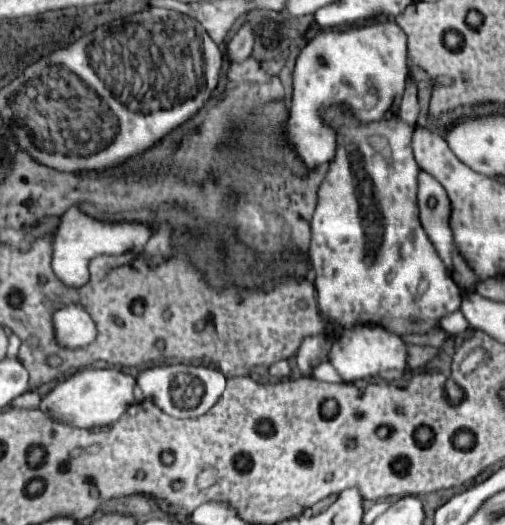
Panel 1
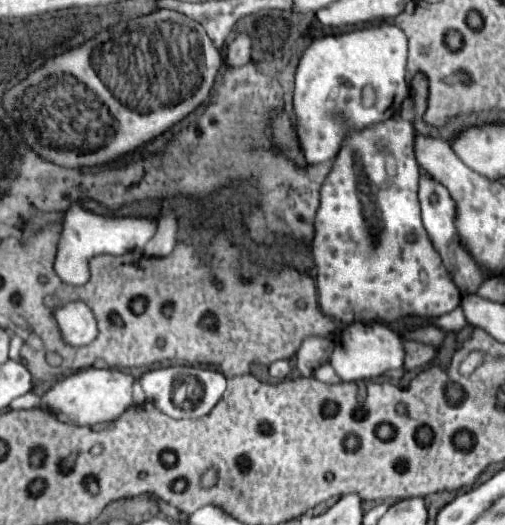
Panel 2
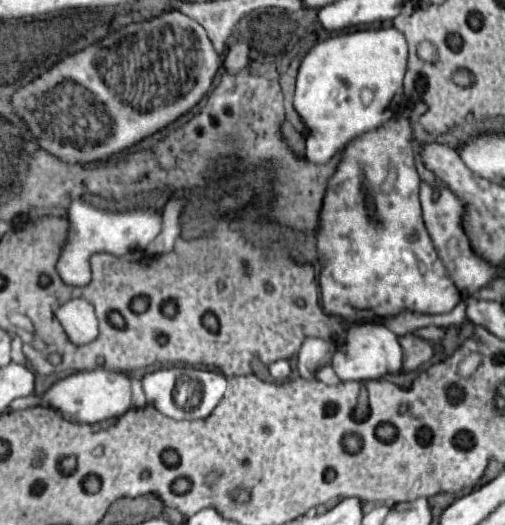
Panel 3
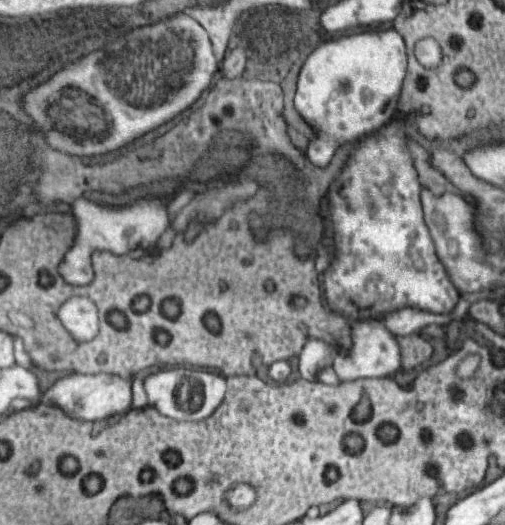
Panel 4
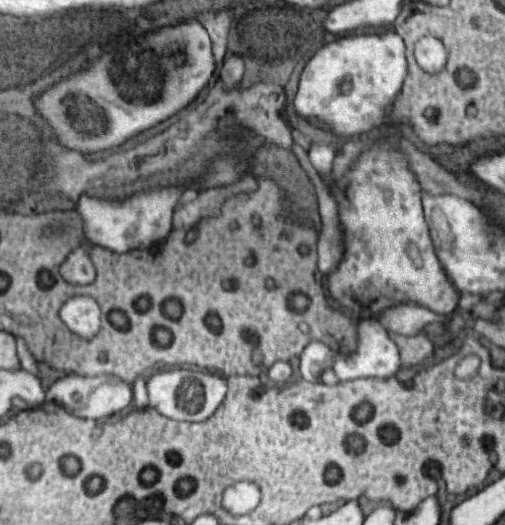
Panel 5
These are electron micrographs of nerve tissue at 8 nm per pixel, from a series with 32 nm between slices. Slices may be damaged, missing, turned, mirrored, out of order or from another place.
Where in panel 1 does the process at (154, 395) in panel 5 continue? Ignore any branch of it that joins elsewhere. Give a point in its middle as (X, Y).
(182, 391)

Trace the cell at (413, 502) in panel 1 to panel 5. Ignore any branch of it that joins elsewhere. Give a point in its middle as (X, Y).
(425, 523)

